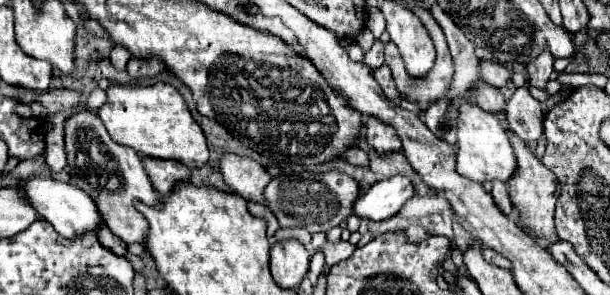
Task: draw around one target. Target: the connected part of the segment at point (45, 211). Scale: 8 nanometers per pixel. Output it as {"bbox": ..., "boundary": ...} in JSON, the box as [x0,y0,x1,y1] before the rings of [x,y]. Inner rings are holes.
{"bbox":[18,178,104,238],"boundary":[[[30,178],[24,184],[20,184],[18,188],[24,188],[26,198],[30,198],[32,206],[38,210],[40,218],[46,218],[54,230],[58,230],[58,234],[62,234],[64,238],[78,238],[84,234],[96,234],[102,226],[104,226],[104,216],[98,210],[98,204],[82,190],[78,190],[74,184],[64,184],[52,178]]]}

